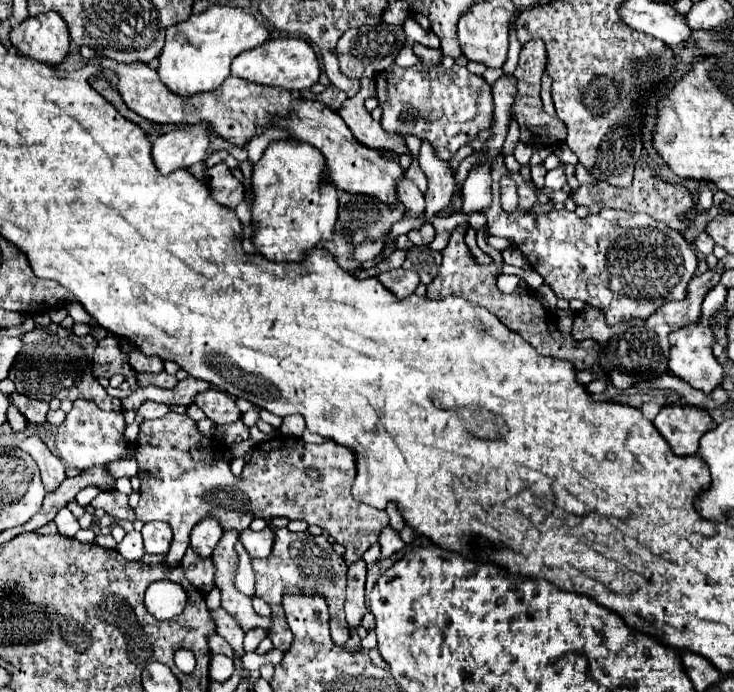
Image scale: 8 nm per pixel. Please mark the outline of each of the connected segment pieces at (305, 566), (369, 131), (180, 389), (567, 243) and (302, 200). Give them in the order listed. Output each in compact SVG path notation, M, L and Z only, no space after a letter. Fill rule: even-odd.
M274 529L274 533L276 533L274 553L270 553L266 559L252 559L252 567L256 573L256 597L264 599L272 607L272 627L268 629L268 637L272 639L274 647L284 653L290 649L292 643L290 627L286 623L286 615L282 607L284 591L292 585L302 589L304 595L322 595L328 601L332 641L336 645L344 645L350 637L344 611L348 573L344 559L332 549L332 545L322 535L314 537L308 531L292 533L288 529Z
M372 78L360 80L360 93L356 97L350 97L344 101L344 105L338 109L340 117L348 125L348 129L354 133L354 137L372 149L390 149L398 155L406 153L408 147L404 143L404 137L398 133L388 133L384 127L372 119L372 115L366 111L364 102L370 97L376 96L376 83Z
M188 375L172 389L162 389L162 387L156 387L156 385L140 387L130 397L122 399L122 405L124 405L126 411L138 409L142 405L142 401L146 401L146 399L166 403L166 405L190 405L190 403L194 403L194 397L198 393L204 393L208 389L210 389L210 383L206 383L202 379L194 379L194 377Z
M502 155L494 159L492 191L494 191L494 203L484 213L488 219L488 233L512 239L516 249L520 249L522 255L532 265L532 269L544 277L544 281L552 287L558 299L568 299L568 301L582 299L584 303L602 309L608 325L616 325L618 321L628 321L628 319L648 319L664 301L686 299L688 283L698 267L698 257L678 231L666 227L664 223L654 221L650 215L646 213L630 215L624 211L610 211L610 209L602 209L600 213L588 217L578 217L576 213L566 209L552 211L548 215L528 213L528 209L536 201L534 185L526 183L520 177L520 173L510 173L504 167ZM504 175L512 177L518 187L518 209L512 213L506 213L500 205L500 179Z
M292 139L272 141L252 169L252 243L268 261L302 261L310 249L334 235L338 191L322 183L322 153Z

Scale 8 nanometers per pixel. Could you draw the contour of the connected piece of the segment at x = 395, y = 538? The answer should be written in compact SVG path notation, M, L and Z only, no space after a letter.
M390 527L382 529L378 543L380 543L380 549L382 549L382 557L386 557L386 559L396 555L396 553L400 553L404 549L404 543L402 543L400 535L394 529L390 529Z

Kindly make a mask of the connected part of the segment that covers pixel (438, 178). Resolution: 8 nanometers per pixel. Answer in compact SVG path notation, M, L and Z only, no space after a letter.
M422 141L420 147L420 157L418 157L420 169L424 171L428 179L428 189L426 189L426 211L428 217L434 217L440 209L444 209L452 197L454 191L454 175L448 169L448 163L438 159L434 147L430 143Z

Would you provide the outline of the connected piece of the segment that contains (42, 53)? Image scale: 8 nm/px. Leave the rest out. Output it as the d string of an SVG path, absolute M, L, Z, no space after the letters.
M48 11L14 25L10 31L10 41L20 49L22 55L42 63L58 65L68 55L70 33L66 21L58 17L56 11Z

